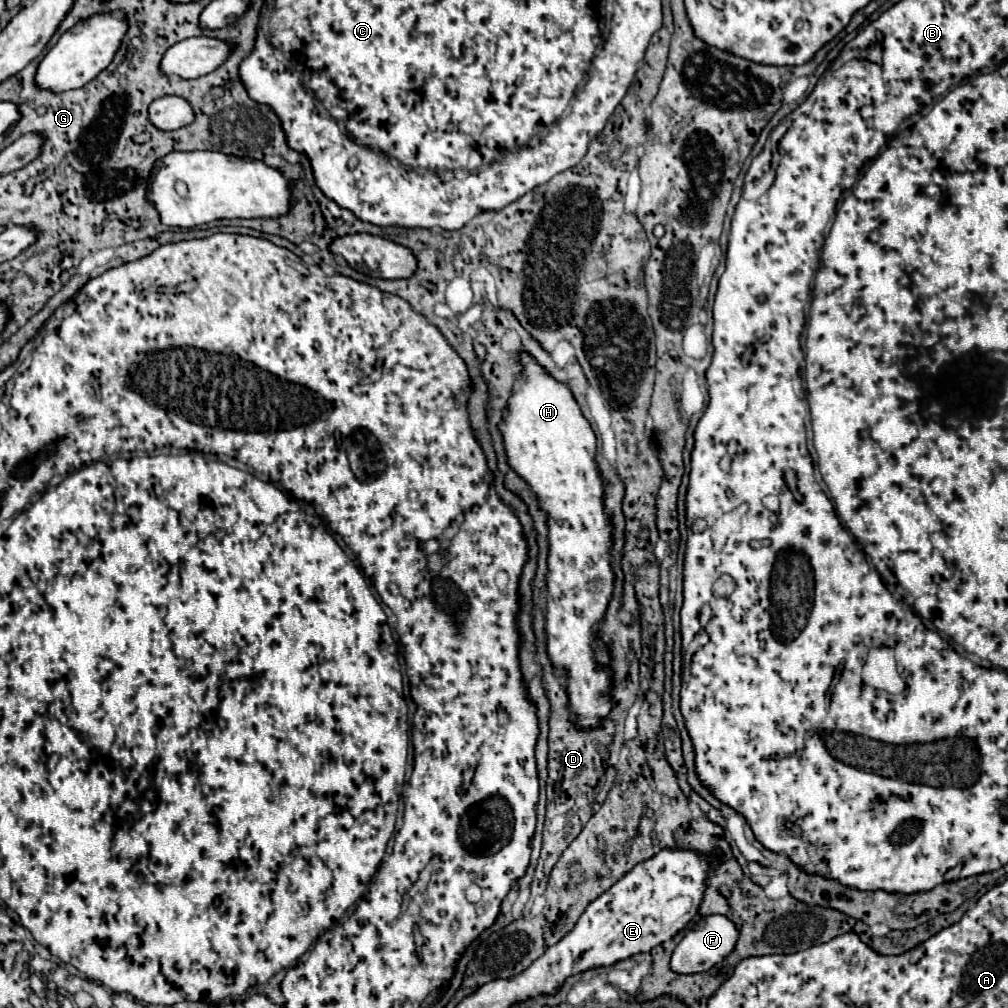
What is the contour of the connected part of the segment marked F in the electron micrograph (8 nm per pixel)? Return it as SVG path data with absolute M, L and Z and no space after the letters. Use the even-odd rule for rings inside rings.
M711 914L705 916L693 930L687 932L687 936L677 944L673 958L671 958L671 968L679 974L695 974L695 972L705 972L713 966L717 966L719 962L723 962L735 948L739 938L739 930L735 928L735 924L721 914Z

